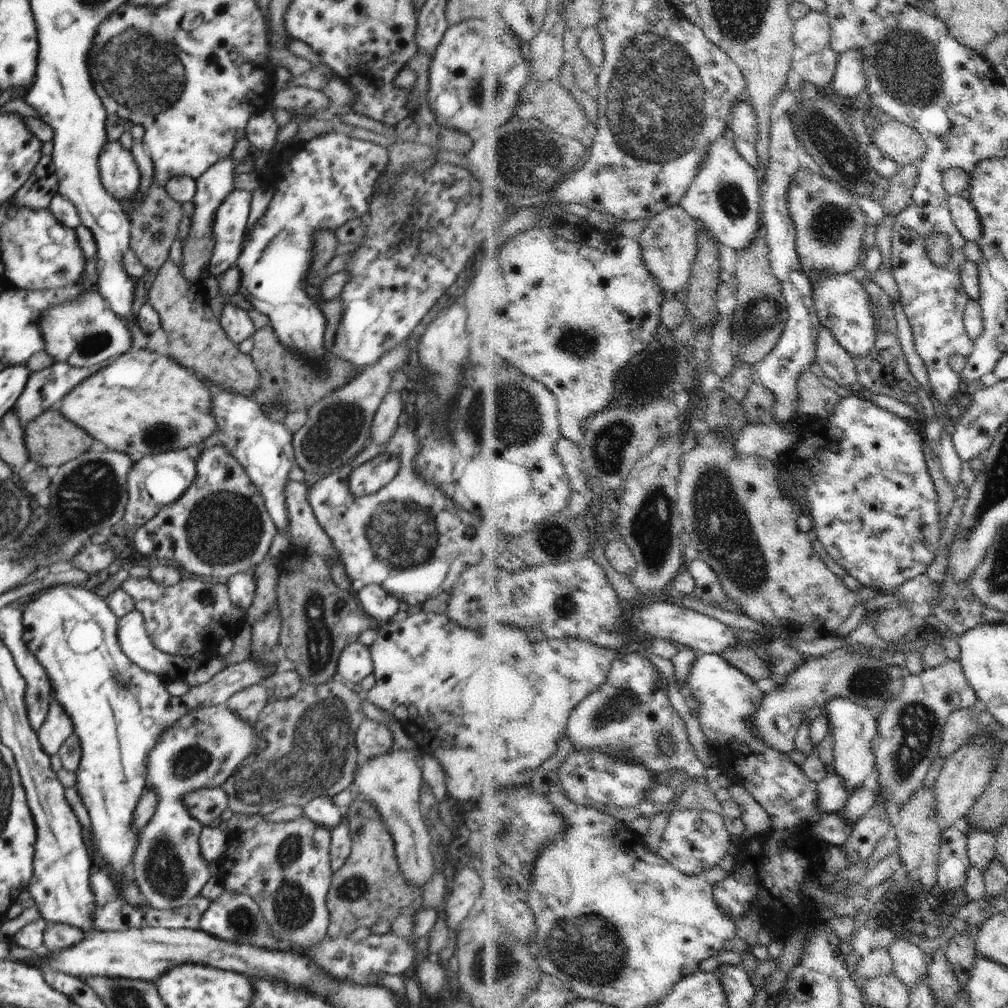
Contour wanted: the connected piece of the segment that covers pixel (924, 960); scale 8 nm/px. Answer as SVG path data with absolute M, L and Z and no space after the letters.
M900 938L888 948L895 962L895 972L910 985L919 983L928 972L930 960L912 940Z

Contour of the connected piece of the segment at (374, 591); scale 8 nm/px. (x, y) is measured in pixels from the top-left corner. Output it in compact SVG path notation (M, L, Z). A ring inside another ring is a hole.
M368 585L357 593L357 598L365 614L384 624L400 616L398 608L402 604L395 596L387 593L380 585Z

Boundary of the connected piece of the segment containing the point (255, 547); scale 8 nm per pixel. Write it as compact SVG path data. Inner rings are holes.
M222 446L204 452L200 460L196 460L198 474L190 488L176 502L164 507L154 518L137 527L133 534L135 550L150 559L170 562L180 570L186 570L188 574L224 584L236 573L254 571L256 565L268 555L272 538L275 537L278 528L266 508L260 490L252 484L246 470L242 466L236 466L236 462L232 462L230 458L232 456Z

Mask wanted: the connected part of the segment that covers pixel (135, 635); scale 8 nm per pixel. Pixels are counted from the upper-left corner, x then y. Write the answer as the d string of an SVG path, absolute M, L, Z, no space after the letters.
M136 609L117 619L117 637L122 650L132 662L135 662L145 671L157 674L166 684L183 680L188 682L190 688L192 688L208 682L217 672L225 668L224 658L217 654L211 660L202 660L196 663L192 662L191 658L181 657L180 655L167 655L158 650L148 636L143 616Z

